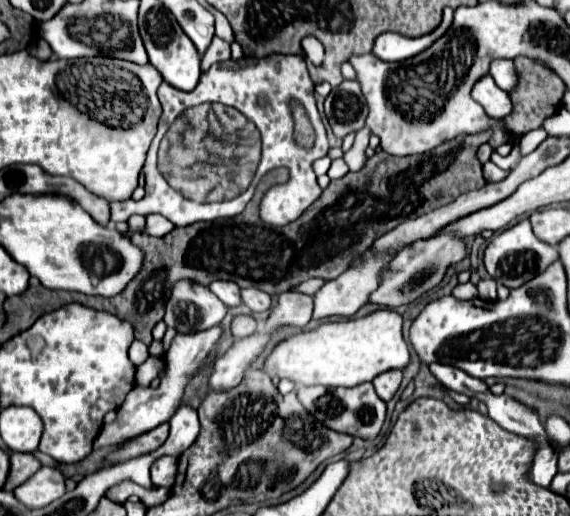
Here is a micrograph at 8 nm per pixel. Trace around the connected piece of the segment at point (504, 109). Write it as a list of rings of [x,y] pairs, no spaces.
[[[485,76],[479,80],[481,84],[475,88],[473,86],[473,98],[485,108],[485,112],[491,118],[505,118],[509,116],[513,104],[507,92],[503,92],[501,88],[497,88],[497,84],[493,82],[491,76]]]

